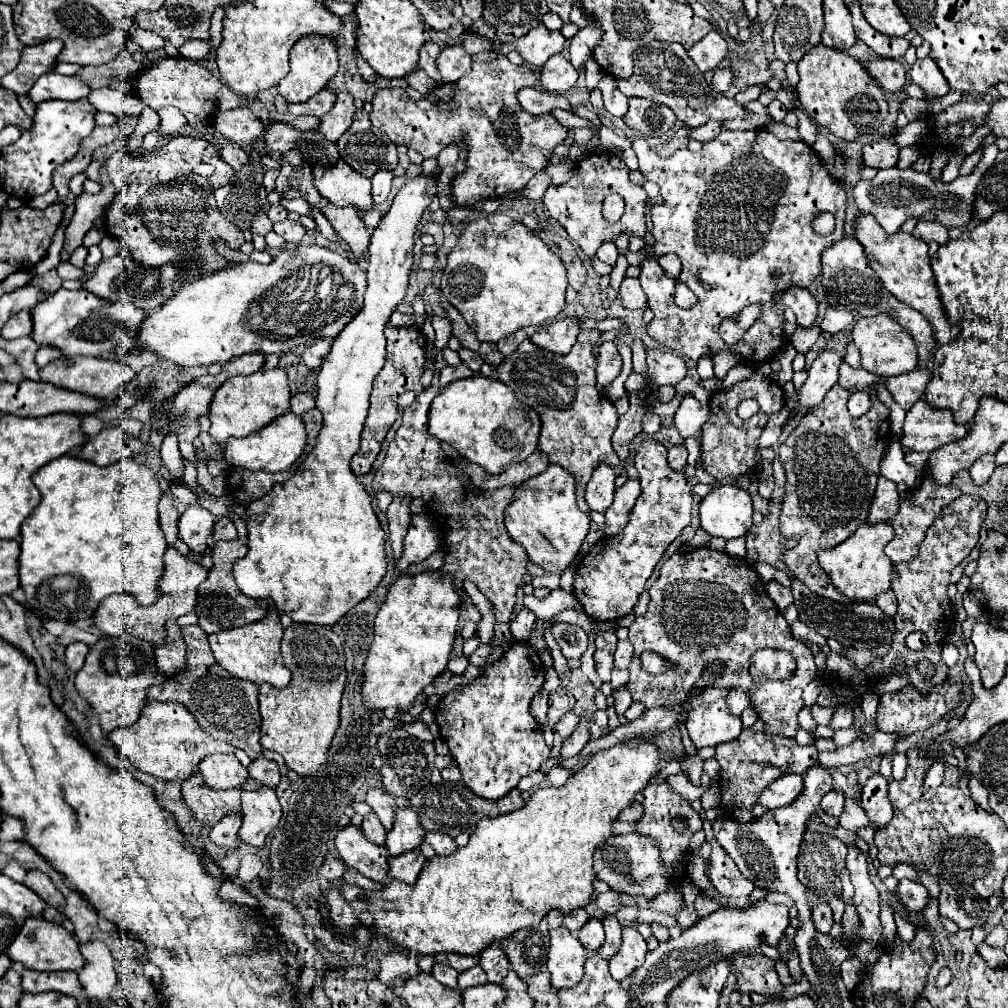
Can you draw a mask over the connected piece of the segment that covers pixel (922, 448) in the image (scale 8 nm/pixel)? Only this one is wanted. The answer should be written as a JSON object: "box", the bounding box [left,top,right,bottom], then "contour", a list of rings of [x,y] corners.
{"box":[902,400,970,452],"contour":[[[918,400],[906,414],[902,446],[916,452],[932,452],[962,438],[968,428],[970,424],[956,424],[950,410],[930,408],[926,400]]]}

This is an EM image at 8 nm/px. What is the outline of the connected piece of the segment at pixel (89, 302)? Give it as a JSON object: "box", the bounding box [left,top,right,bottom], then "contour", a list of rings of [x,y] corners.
{"box":[32,290,146,356],"contour":[[[58,290],[32,310],[32,338],[38,344],[60,348],[64,356],[108,356],[120,348],[124,348],[124,354],[130,354],[136,348],[136,334],[146,316],[144,310],[136,308],[128,300],[104,302],[104,298],[92,296],[88,290]]]}

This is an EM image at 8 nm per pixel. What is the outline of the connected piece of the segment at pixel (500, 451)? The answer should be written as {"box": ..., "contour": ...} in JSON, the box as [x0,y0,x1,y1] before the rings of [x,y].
{"box":[428,376,540,474],"contour":[[[472,376],[448,384],[434,400],[428,412],[428,430],[440,442],[448,442],[470,462],[482,466],[488,474],[500,474],[506,466],[526,460],[538,448],[540,416],[528,408],[522,412],[516,396],[500,380]]]}

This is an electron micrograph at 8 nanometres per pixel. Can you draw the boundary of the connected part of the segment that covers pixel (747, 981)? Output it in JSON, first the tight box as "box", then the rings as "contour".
{"box":[734,954,784,996],"contour":[[[736,954],[734,964],[738,966],[740,974],[738,974],[738,990],[742,994],[764,994],[764,996],[778,996],[784,986],[778,980],[776,968],[774,968],[774,960],[762,956],[762,954],[754,954],[754,956],[742,956]]]}

